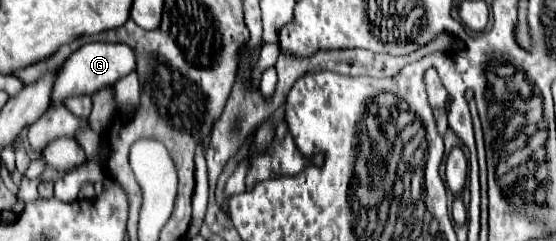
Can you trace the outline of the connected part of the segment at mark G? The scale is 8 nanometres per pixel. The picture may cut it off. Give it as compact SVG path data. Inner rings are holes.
M89 43L73 51L61 71L57 73L57 81L53 83L51 91L51 105L63 105L65 99L77 95L93 95L103 87L111 87L115 81L125 77L127 73L135 71L135 55L123 43Z

